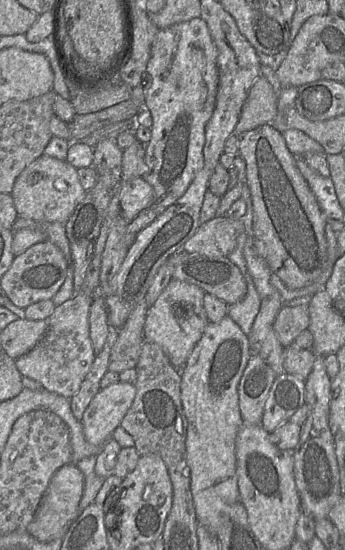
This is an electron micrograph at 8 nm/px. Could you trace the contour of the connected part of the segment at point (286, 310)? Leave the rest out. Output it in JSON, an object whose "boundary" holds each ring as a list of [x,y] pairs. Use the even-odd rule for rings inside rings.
{"boundary":[[[285,303],[273,324],[277,339],[285,349],[291,346],[298,335],[308,328],[310,322],[308,305],[290,306]]]}

